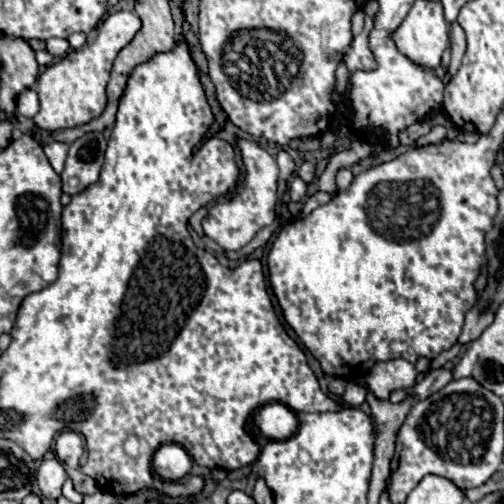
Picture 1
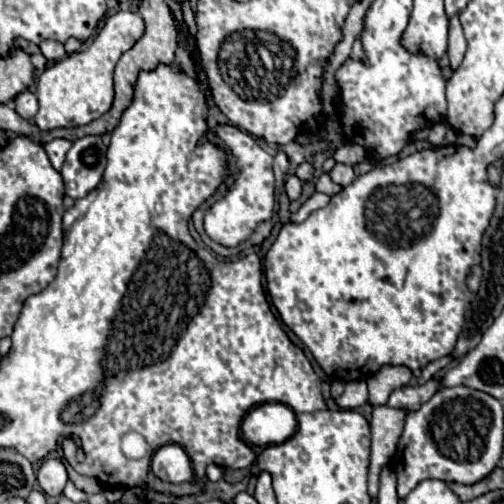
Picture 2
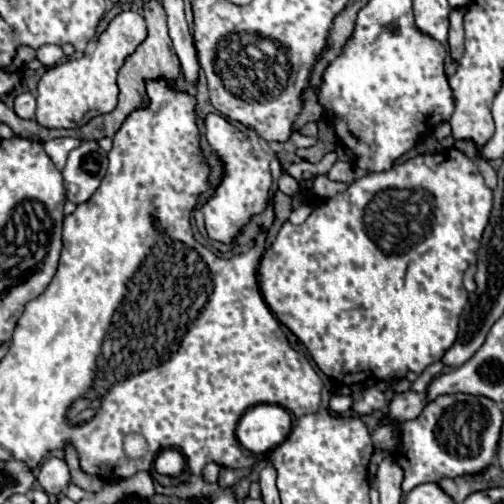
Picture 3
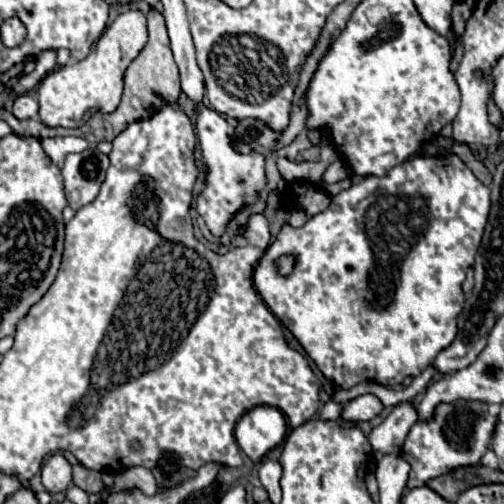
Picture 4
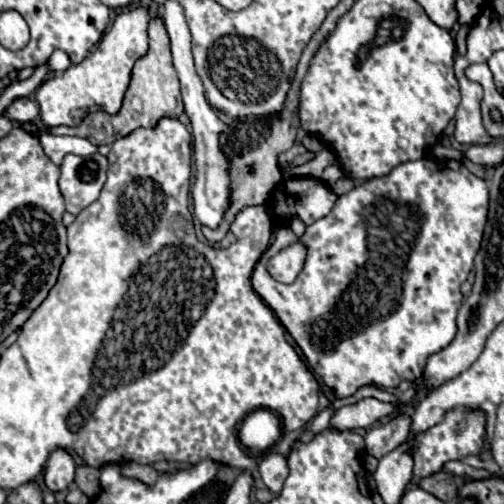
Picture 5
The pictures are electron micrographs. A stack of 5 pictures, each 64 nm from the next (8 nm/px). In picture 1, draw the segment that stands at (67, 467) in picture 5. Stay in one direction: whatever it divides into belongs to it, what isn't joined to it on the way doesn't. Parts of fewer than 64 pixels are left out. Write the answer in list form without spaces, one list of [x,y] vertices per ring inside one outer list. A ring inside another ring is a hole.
[[[44,460],[38,468],[38,486],[40,486],[40,494],[44,498],[56,500],[62,494],[62,484],[66,480],[66,472],[64,466],[56,460]]]

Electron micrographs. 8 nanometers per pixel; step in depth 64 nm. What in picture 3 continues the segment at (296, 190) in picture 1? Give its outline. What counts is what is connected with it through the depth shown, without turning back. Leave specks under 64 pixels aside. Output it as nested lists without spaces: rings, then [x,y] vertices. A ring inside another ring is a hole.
[[[284,172],[282,178],[280,178],[280,182],[278,182],[278,190],[284,192],[284,194],[288,194],[288,196],[294,196],[294,192],[298,190],[298,182],[292,180],[292,178]]]

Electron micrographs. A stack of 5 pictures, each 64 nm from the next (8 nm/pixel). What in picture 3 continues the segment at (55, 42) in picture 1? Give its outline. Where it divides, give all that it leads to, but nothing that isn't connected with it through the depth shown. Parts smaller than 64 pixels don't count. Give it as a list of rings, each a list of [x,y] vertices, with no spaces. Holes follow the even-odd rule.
[[[44,44],[44,46],[40,46],[40,48],[38,48],[36,58],[38,58],[44,66],[54,66],[54,64],[62,62],[64,52],[62,52],[62,48],[60,48],[60,46],[56,46],[56,44]]]

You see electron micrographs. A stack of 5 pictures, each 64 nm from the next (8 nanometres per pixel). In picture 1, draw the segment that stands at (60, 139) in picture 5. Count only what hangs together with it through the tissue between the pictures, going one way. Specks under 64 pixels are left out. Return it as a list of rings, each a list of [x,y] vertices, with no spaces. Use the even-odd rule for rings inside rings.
[[[50,142],[50,144],[44,146],[44,152],[46,152],[52,168],[60,174],[62,168],[64,168],[64,160],[68,156],[68,144],[64,144],[64,142]]]

